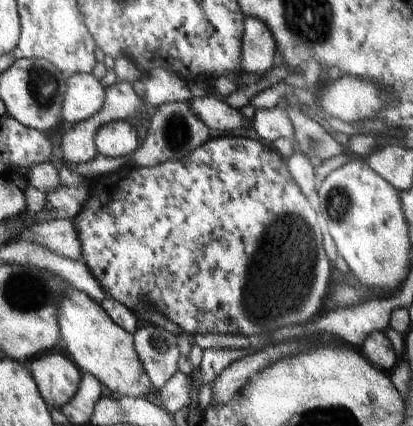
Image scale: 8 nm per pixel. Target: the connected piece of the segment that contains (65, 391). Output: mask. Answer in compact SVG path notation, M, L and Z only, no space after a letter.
M56 352L43 353L32 358L30 374L47 407L60 410L77 393L82 372L77 364Z

